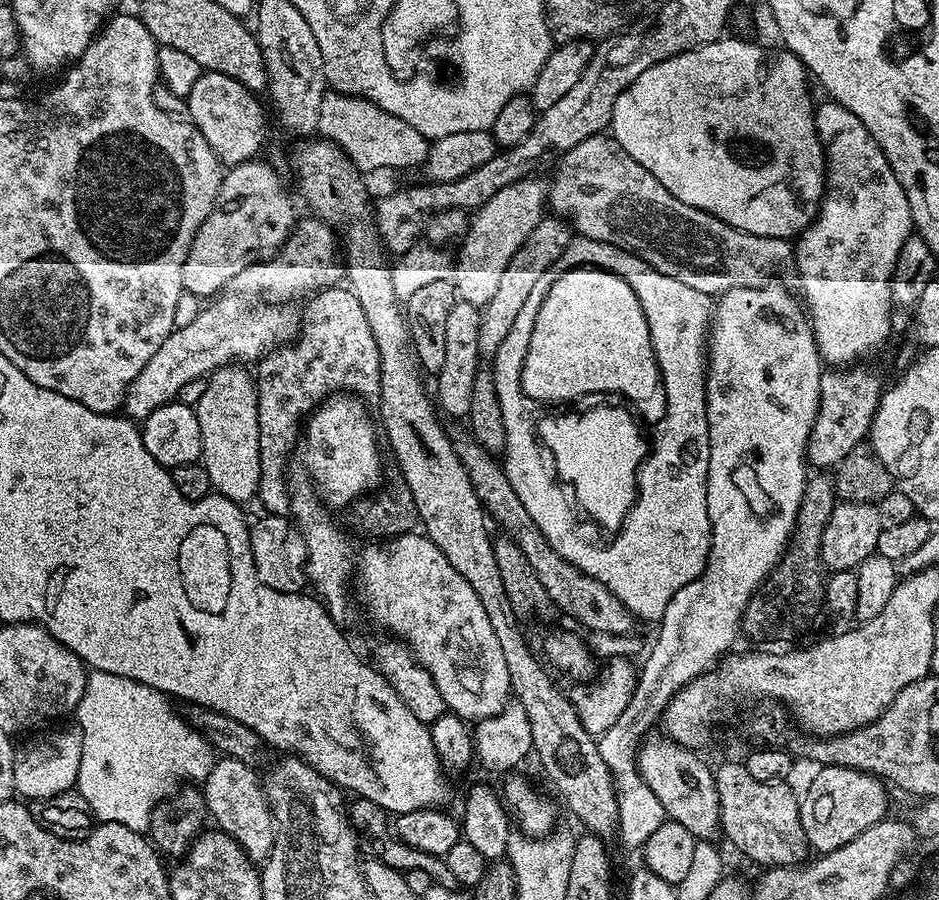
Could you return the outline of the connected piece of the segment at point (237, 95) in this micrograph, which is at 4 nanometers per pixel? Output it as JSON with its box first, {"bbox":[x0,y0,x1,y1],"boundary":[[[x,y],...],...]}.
{"bbox":[186,71,264,166],"boundary":[[[201,71],[198,82],[186,98],[187,119],[192,121],[210,144],[210,150],[219,158],[221,165],[231,166],[259,157],[264,144],[264,108],[257,97],[242,82],[226,74]]]}

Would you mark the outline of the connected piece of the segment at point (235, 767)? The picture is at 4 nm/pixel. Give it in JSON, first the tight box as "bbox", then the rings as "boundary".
{"bbox":[202,759,276,862],"boundary":[[[217,759],[208,777],[202,781],[202,791],[208,815],[213,821],[216,819],[215,827],[230,834],[230,838],[234,838],[238,846],[242,846],[242,850],[252,861],[263,862],[272,853],[276,829],[261,777],[258,772],[256,776],[256,771],[253,765],[246,762]]]}

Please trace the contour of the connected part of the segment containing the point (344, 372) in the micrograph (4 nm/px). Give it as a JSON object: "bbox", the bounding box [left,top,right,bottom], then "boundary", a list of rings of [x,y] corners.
{"bbox":[254,286,380,514],"boundary":[[[347,286],[321,288],[310,299],[298,316],[300,337],[293,344],[285,342],[273,348],[254,368],[260,431],[258,501],[268,514],[289,511],[286,469],[308,417],[329,396],[351,394],[356,398],[376,398],[380,394],[378,344],[352,289]]]}

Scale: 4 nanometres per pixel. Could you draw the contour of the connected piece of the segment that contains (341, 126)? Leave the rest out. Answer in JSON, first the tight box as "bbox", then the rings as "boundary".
{"bbox":[317,92,431,172],"boundary":[[[328,92],[319,110],[317,133],[339,146],[361,172],[392,167],[397,170],[423,165],[431,148],[428,138],[411,126],[366,99]]]}

